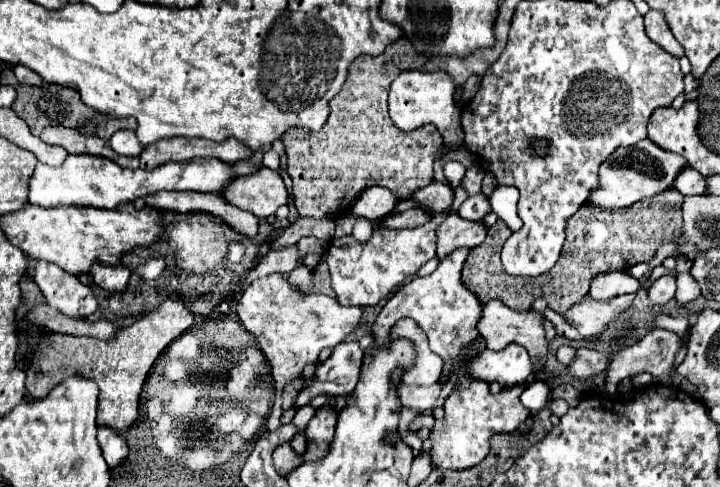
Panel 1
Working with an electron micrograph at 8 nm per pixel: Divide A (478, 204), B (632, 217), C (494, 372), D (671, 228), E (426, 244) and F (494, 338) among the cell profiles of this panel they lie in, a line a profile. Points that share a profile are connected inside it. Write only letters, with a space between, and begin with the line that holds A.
A
B D
C
E
F

